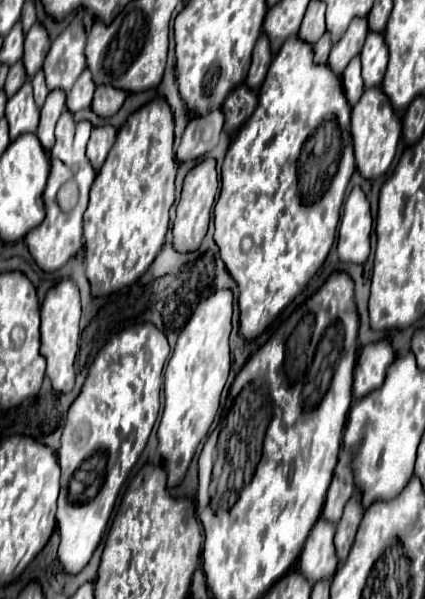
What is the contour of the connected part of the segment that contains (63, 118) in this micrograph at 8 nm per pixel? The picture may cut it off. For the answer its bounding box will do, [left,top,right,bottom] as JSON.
[51,111,74,160]

